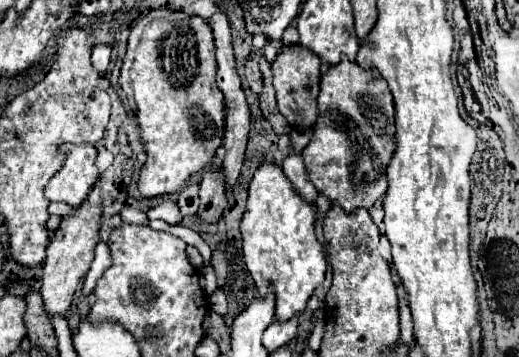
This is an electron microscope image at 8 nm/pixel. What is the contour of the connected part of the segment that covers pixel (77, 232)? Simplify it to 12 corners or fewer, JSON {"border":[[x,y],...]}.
{"border":[[101,206],[63,218],[43,266],[43,304],[67,316],[99,244]]}

